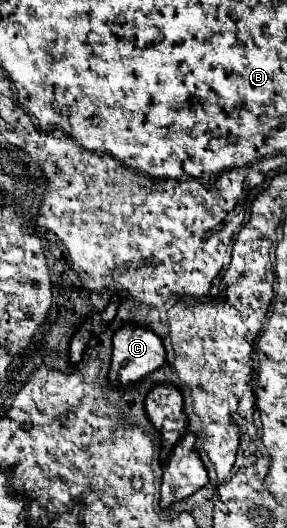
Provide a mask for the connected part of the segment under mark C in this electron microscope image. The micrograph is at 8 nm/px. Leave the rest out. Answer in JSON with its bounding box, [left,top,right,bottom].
[110,325,166,387]

